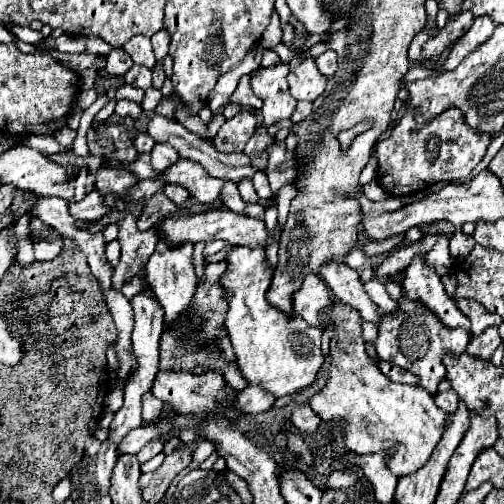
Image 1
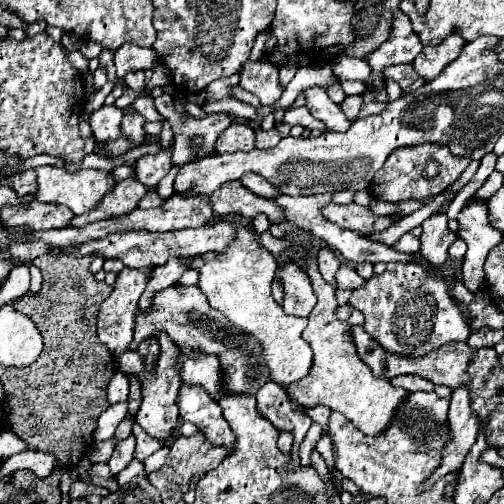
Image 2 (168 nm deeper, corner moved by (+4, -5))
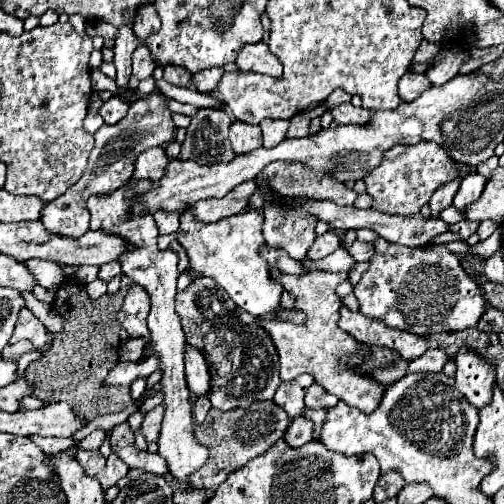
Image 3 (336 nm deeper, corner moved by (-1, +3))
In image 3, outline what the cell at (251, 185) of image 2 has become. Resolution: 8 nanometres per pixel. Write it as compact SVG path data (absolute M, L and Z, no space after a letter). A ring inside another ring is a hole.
M271 162L263 172L273 180L273 188L281 196L311 196L321 200L333 200L335 204L353 206L357 192L335 180L327 172L313 172L301 162Z

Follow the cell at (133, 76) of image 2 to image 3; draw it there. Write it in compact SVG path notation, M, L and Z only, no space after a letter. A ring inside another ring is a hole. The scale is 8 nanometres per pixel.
M143 44L133 52L131 60L133 60L133 76L137 76L139 80L145 80L145 78L149 78L153 74L155 64L153 64L153 60L149 56L149 50Z

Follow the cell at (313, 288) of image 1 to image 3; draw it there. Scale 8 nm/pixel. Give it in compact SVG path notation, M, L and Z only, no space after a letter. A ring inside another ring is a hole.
M263 246L261 254L267 258L269 268L279 268L285 274L301 274L301 262L293 260L285 250Z

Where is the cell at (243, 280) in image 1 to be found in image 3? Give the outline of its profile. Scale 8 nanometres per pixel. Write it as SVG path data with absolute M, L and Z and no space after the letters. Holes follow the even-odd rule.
M187 210L187 212L181 212L179 232L185 232L177 236L177 242L185 248L191 268L201 276L213 278L235 300L235 304L239 304L239 308L257 316L273 312L281 320L291 320L295 324L305 322L303 312L283 310L279 306L279 296L283 288L271 280L267 260L261 256L261 248L265 246L265 240L261 234L261 210L249 210L245 212L245 216L225 218L211 224L199 222Z

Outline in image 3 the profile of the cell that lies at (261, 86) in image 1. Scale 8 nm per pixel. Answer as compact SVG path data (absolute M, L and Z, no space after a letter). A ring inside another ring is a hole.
M265 42L257 44L245 44L235 60L237 68L243 72L259 72L267 76L281 76L281 62L277 56L269 52L269 46Z

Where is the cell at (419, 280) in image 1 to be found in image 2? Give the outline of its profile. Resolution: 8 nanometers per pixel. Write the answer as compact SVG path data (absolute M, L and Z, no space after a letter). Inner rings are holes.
M434 214L422 224L420 256L434 268L442 266L448 256L448 246L456 240L456 234L446 226L446 214Z

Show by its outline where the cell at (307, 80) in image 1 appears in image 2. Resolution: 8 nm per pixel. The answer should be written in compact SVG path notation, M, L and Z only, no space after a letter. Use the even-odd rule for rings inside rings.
M314 86L304 90L304 98L306 98L306 108L310 110L310 114L318 120L322 120L326 124L326 128L336 130L336 132L346 132L350 128L350 120L346 120L346 116L342 114L340 106L334 104L332 100L328 100L324 88Z

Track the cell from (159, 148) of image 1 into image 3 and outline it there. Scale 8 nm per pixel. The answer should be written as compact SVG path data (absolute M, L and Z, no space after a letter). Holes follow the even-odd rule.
M149 148L149 152L143 152L137 162L135 162L135 172L133 178L141 180L161 180L165 164L169 164L169 158L163 148Z

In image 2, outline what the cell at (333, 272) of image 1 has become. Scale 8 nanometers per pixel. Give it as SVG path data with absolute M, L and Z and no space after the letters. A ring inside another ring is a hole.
M324 246L324 248L318 250L316 260L318 260L318 270L320 270L322 278L336 288L336 278L334 278L334 274L336 274L338 268L340 268L340 262L338 262L336 254L334 254L330 248Z

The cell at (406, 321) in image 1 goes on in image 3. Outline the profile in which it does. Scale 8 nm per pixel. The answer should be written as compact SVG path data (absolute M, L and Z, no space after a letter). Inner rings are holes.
M391 244L383 254L375 252L353 294L359 300L359 312L365 312L365 316L381 318L391 328L419 336L473 328L487 304L479 282L463 270L459 258L443 244L421 248Z

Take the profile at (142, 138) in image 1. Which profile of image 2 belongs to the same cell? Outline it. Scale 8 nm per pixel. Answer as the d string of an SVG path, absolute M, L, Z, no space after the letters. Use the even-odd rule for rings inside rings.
M102 106L100 110L90 114L88 124L92 126L92 132L100 144L122 138L122 128L120 128L122 116L124 116L124 112L114 106Z

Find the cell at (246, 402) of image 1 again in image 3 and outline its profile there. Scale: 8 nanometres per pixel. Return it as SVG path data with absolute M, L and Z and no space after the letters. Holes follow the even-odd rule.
M301 374L299 378L295 378L295 380L291 380L291 382L281 382L281 386L277 388L273 400L275 400L277 404L281 404L281 408L283 408L289 416L297 418L297 416L301 416L303 410L305 410L303 396L305 396L305 392L307 392L307 388L309 388L311 384L313 384L313 376L309 376L309 374Z

